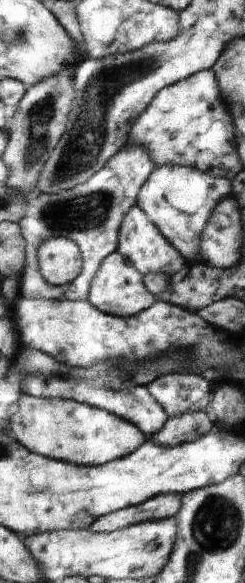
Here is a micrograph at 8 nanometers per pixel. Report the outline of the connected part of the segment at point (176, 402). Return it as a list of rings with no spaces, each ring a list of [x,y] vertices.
[[[172,372],[147,387],[169,417],[205,409],[210,403],[210,383],[199,373]]]

